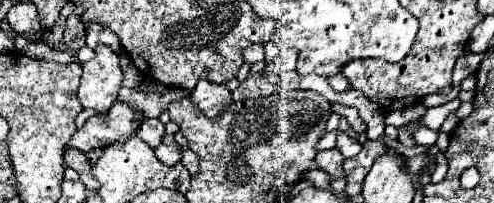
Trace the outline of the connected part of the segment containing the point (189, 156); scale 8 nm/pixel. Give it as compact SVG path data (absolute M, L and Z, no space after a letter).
M184 149L184 155L182 155L182 161L180 161L180 163L184 163L184 167L190 171L190 175L192 175L192 177L200 173L198 155L196 155L194 151L190 151L190 149Z

